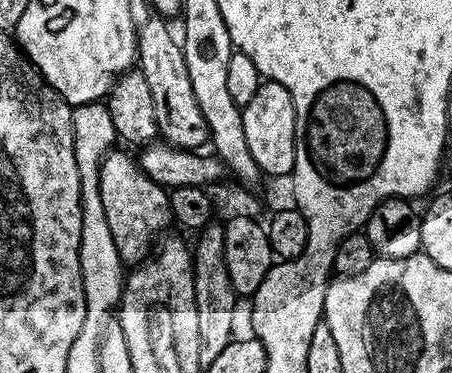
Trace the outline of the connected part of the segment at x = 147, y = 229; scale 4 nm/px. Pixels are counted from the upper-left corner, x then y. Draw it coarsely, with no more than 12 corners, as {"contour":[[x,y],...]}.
{"contour":[[128,153],[102,159],[100,202],[123,262],[171,227],[167,189]]}

